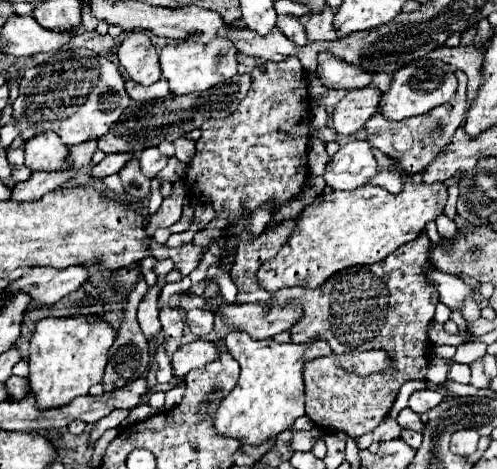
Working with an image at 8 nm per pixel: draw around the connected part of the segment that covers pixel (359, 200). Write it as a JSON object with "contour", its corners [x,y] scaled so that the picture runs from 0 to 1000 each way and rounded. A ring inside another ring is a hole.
{"contour":[[[755,311],[748,320],[765,362],[797,358],[809,371],[809,409],[789,414],[777,401],[732,392],[704,409],[672,405],[668,414],[644,414],[612,443],[596,490],[555,550],[523,567],[519,597],[535,618],[559,618],[571,610],[636,614],[688,571],[769,559],[809,520],[833,512],[865,469],[877,469],[893,452],[901,426],[901,397],[893,388],[841,388],[845,371],[817,371],[793,337],[769,328]]]}

